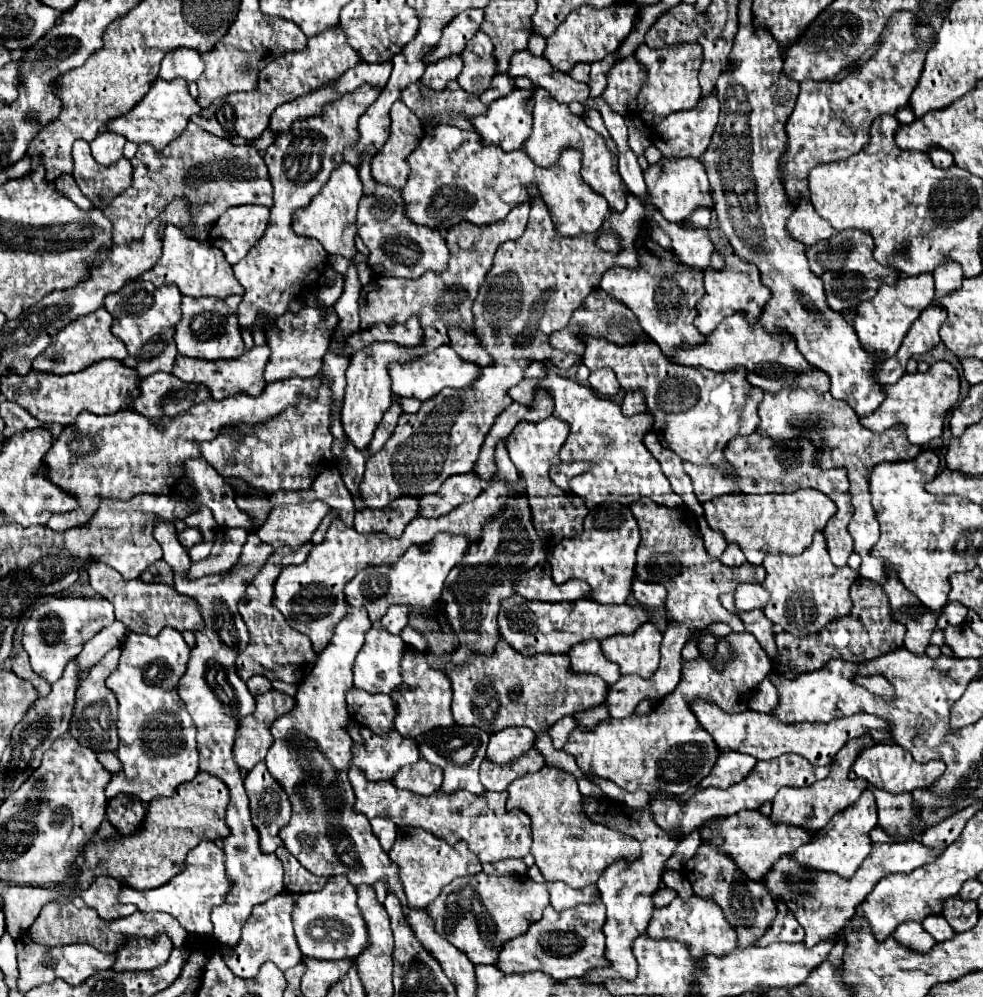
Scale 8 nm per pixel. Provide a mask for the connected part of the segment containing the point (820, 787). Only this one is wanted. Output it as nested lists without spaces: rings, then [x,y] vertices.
[[[862,737],[862,741],[848,741],[838,755],[834,757],[834,765],[832,771],[826,779],[816,781],[814,785],[808,785],[806,789],[782,789],[782,793],[778,793],[778,797],[774,797],[772,801],[772,815],[770,819],[776,823],[790,823],[790,825],[798,825],[798,827],[806,827],[810,831],[818,831],[822,829],[830,817],[834,813],[838,813],[840,809],[846,809],[850,803],[854,803],[862,791],[866,789],[868,781],[866,779],[850,779],[848,773],[856,761],[856,757],[866,749],[872,747],[876,741],[870,741],[870,737]]]

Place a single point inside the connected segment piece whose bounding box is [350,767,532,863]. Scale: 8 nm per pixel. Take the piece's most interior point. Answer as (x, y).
(493, 833)

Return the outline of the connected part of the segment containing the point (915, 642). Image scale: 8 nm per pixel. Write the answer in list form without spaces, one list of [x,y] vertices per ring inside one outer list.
[[[906,611],[902,613],[894,613],[894,619],[902,621],[908,629],[906,637],[904,637],[904,647],[910,651],[910,653],[916,653],[916,655],[924,655],[926,653],[926,647],[928,647],[928,641],[930,641],[930,635],[932,635],[932,629],[936,627],[936,617],[908,617]]]

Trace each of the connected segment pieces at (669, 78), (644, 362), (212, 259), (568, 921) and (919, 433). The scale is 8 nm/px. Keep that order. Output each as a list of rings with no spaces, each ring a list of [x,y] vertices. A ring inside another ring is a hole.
[[[642,43],[636,50],[638,61],[646,65],[648,79],[638,97],[638,119],[642,119],[648,127],[662,121],[668,113],[692,109],[700,99],[700,83],[698,71],[702,65],[702,47],[696,43],[682,43],[666,49],[650,49]]]
[[[586,339],[582,363],[590,369],[608,367],[618,375],[624,391],[640,391],[646,407],[654,415],[654,433],[662,447],[672,449],[680,459],[696,465],[724,463],[722,449],[736,435],[756,431],[760,417],[758,407],[764,391],[746,381],[742,367],[718,373],[702,367],[684,367],[662,357],[654,341],[638,341],[628,347],[618,347],[606,339]]]
[[[168,225],[164,231],[164,253],[160,261],[142,275],[144,281],[152,281],[156,287],[160,285],[178,285],[182,295],[188,297],[204,297],[212,295],[218,299],[224,299],[228,295],[242,295],[242,285],[238,285],[232,265],[226,261],[224,253],[218,247],[212,247],[208,241],[198,241],[188,237],[182,229],[176,225]]]
[[[600,897],[590,905],[576,905],[574,909],[564,909],[562,913],[548,905],[540,921],[532,923],[522,937],[510,939],[504,945],[500,951],[498,969],[504,973],[542,971],[558,981],[564,981],[570,977],[584,977],[596,967],[608,967],[610,963],[606,961],[606,939],[602,933],[604,923],[606,913]]]
[[[936,361],[930,365],[926,373],[904,373],[902,381],[894,385],[886,385],[884,403],[868,417],[862,417],[860,423],[874,433],[882,433],[892,425],[900,423],[906,427],[908,441],[914,445],[928,445],[930,439],[942,437],[946,415],[958,405],[960,399],[960,379],[958,371],[948,361]]]

